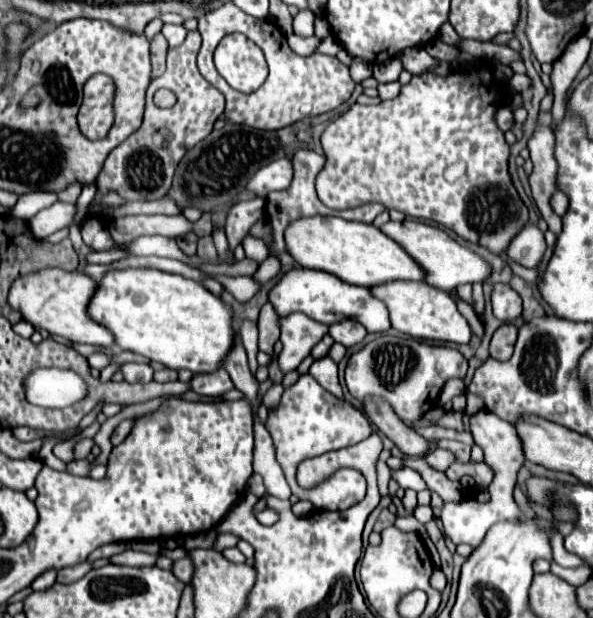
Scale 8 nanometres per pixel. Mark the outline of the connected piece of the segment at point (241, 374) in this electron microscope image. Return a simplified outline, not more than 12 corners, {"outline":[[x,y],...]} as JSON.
{"outline":[[236,337],[224,361],[234,387],[254,403],[260,383],[252,375],[246,351]]}

